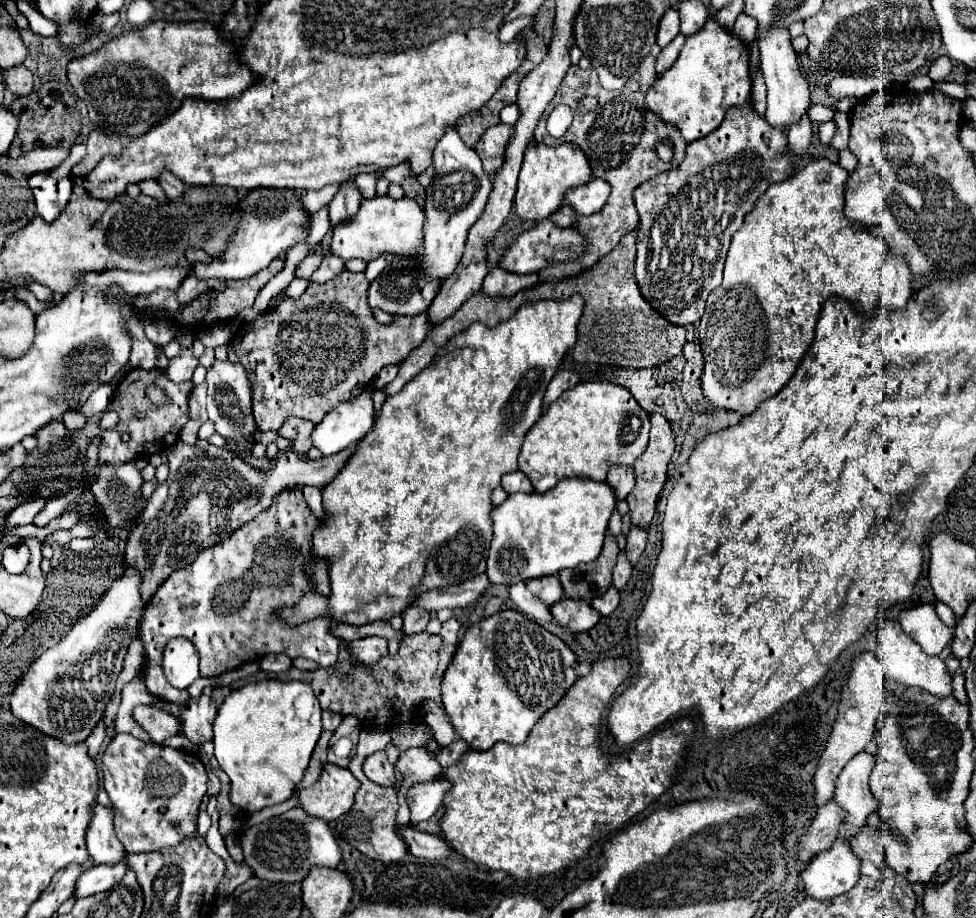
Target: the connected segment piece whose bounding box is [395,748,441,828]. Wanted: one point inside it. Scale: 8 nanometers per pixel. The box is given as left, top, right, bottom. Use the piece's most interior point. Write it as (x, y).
(414, 766)

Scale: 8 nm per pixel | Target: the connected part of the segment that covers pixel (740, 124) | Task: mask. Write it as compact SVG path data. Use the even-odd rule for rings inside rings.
M749 104L729 108L725 120L715 132L687 144L685 158L679 166L661 172L635 188L633 200L641 218L637 230L635 278L645 300L649 300L649 304L663 318L677 326L695 324L701 320L709 292L721 284L725 244L729 248L733 232L737 232L737 228L743 224L745 214L749 214L755 208L757 198L771 184L783 182L795 172L793 164L795 160L789 154L787 132L771 126L763 116L755 112L753 104Z

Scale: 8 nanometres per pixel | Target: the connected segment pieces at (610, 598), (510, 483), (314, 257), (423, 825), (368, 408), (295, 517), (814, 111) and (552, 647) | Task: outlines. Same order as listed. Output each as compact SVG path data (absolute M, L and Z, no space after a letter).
M609 588L603 596L593 598L593 600L591 600L591 606L593 606L597 612L601 612L603 616L609 616L609 614L619 606L619 592L617 592L617 588Z
M521 470L505 474L501 478L501 486L505 488L507 494L513 494L513 492L533 492L533 486L531 486L529 478Z
M311 254L311 256L307 256L307 258L303 258L299 262L299 266L295 268L295 276L309 280L311 274L319 268L319 264L321 264L321 256L319 254Z
M441 806L429 820L425 820L425 822L419 822L419 824L411 824L411 828L415 828L415 830L421 830L421 832L429 832L429 834L435 834L435 836L439 836L439 838L443 838L443 830L441 830L441 826L439 826L439 822L441 822L441 818L443 818L443 814L445 814L445 808Z
M363 392L357 398L351 398L349 402L343 402L335 406L311 432L311 442L313 448L317 448L323 456L331 456L347 448L349 444L357 444L363 440L363 436L373 428L375 424L375 412L373 412L373 402L371 402L371 392Z
M291 488L285 492L279 492L273 498L273 504L261 512L257 518L253 518L249 524L237 528L225 542L215 544L213 548L205 548L193 564L179 568L161 584L161 588L155 592L151 602L145 608L145 616L141 620L141 632L139 638L143 640L143 646L147 650L147 662L145 662L145 682L149 692L159 696L161 700L169 700L175 704L185 704L185 690L177 690L171 684L167 684L167 678L163 676L163 650L167 642L175 636L189 638L199 656L201 656L201 676L213 678L219 676L231 668L241 666L247 660L261 660L265 654L287 654L289 658L307 658L317 662L321 668L329 668L337 660L337 648L339 640L335 636L329 636L329 622L303 622L303 624L287 624L281 616L277 616L277 610L281 608L293 608L301 596L305 596L315 584L317 592L323 596L329 596L329 564L325 560L313 558L313 532L321 526L319 518L311 512L307 506L301 488Z
M815 104L809 108L809 118L811 122L829 122L833 118L833 108L827 108L827 106L821 106L821 104Z
M503 610L483 618L465 632L441 684L443 706L449 722L453 724L457 736L463 738L473 750L489 750L499 740L523 744L537 720L551 710L577 680L575 664L577 656L559 636L547 632L541 624L529 620L527 616L521 616L521 612Z

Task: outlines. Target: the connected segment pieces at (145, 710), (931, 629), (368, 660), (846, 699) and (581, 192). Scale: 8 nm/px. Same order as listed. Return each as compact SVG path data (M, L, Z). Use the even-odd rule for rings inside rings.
M135 706L133 708L133 720L153 738L153 742L163 742L169 736L179 734L179 720L169 714L163 712L155 706Z
M917 604L913 608L901 610L899 622L903 632L921 644L929 656L939 656L953 638L953 628L939 620L933 604Z
M367 636L367 638L351 642L351 650L357 660L361 660L365 664L375 664L381 656L385 656L387 640L379 638L379 636Z
M861 652L853 664L851 664L851 672L849 678L841 690L841 700L839 700L839 716L833 724L831 736L827 740L827 746L821 754L821 760L817 764L817 772L813 778L813 786L815 786L815 802L817 806L827 804L833 798L833 788L835 788L835 780L839 776L839 772L843 770L843 766L859 752L865 750L865 746L871 742L873 730L875 730L875 722L877 716L885 710L883 706L883 698L885 698L885 682L887 672L885 666L877 660L877 656L873 652Z
M589 180L585 186L569 188L563 196L563 204L569 204L579 216L591 216L605 206L609 198L609 184L605 180Z

